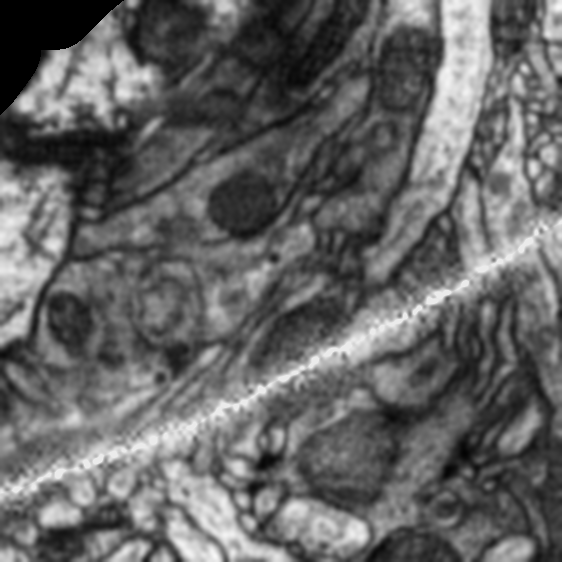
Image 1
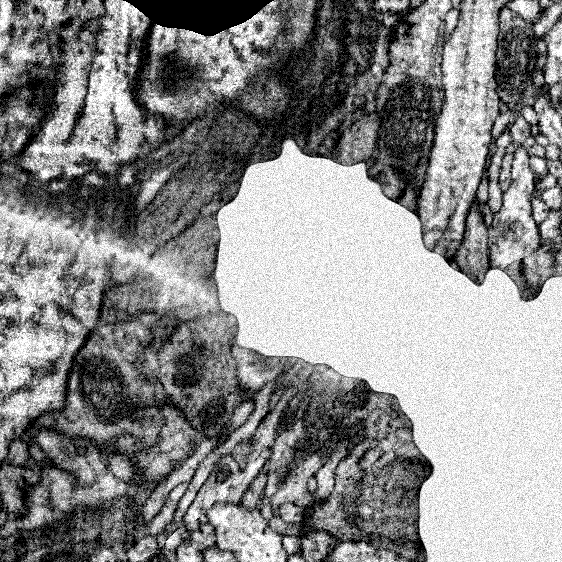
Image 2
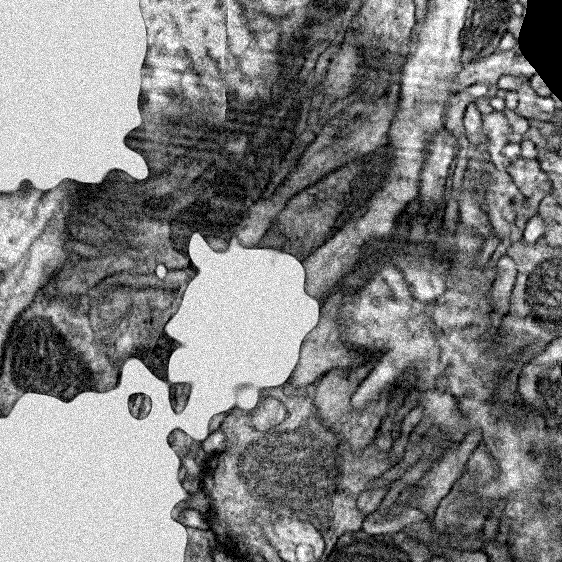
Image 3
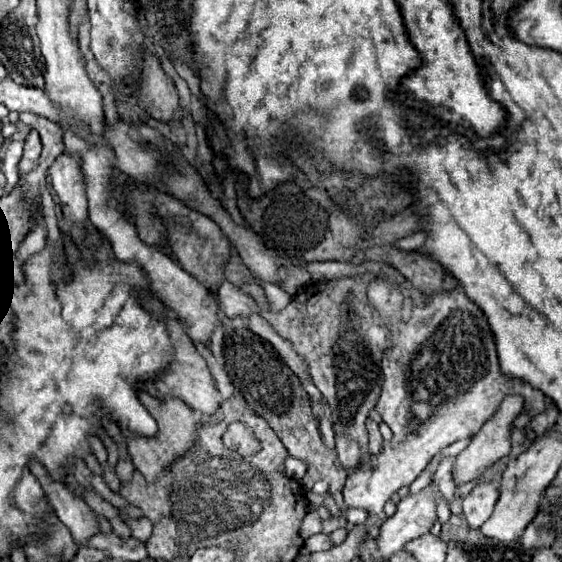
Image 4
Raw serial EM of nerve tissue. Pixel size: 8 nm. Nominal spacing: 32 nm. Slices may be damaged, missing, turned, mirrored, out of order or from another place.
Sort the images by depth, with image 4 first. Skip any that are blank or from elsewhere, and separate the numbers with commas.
4, 3, 2, 1

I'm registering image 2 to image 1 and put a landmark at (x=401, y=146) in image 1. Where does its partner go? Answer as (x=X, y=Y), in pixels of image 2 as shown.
(x=408, y=193)

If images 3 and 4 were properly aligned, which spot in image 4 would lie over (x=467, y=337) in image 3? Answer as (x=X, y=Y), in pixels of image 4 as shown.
(x=39, y=364)

